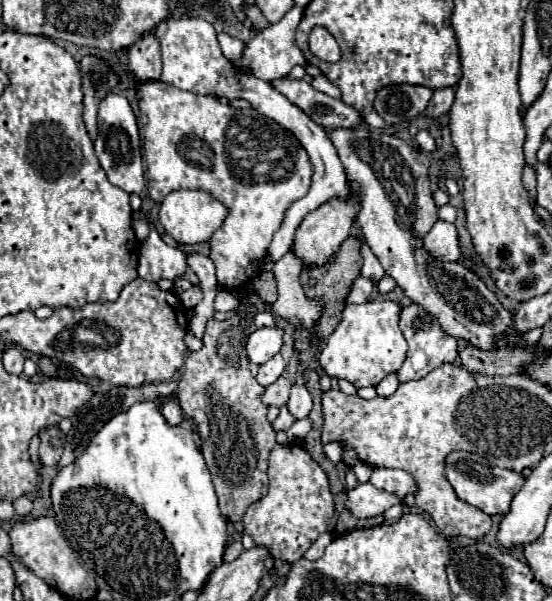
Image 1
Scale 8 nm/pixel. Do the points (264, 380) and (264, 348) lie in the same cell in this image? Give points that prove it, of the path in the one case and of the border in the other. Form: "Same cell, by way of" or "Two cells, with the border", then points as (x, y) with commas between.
Two cells, with the border (256, 367), (258, 365), (264, 364), (265, 362), (268, 362), (269, 360), (271, 360), (271, 358), (273, 358), (273, 356), (276, 356), (279, 353)

